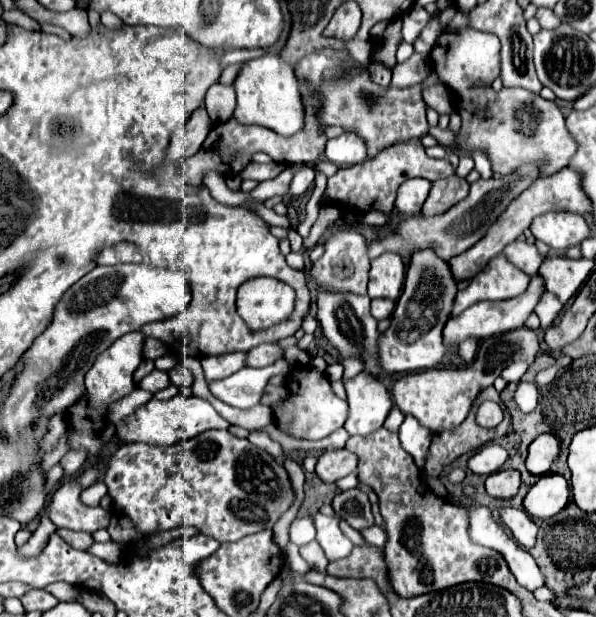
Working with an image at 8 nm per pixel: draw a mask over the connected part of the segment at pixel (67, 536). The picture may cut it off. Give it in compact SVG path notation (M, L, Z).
M61 528L61 530L57 530L57 534L63 536L63 540L67 540L67 544L71 544L77 550L89 550L91 544L95 542L93 534L89 534L89 532L71 532L69 528Z

